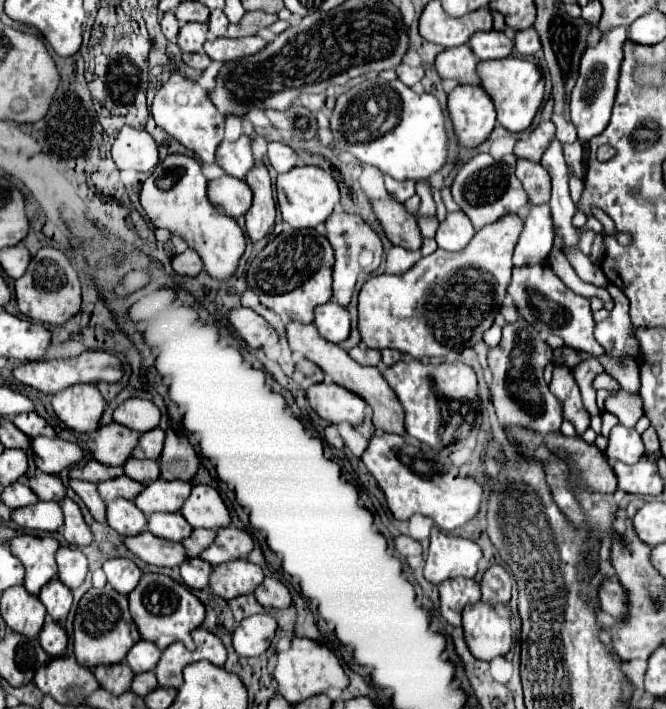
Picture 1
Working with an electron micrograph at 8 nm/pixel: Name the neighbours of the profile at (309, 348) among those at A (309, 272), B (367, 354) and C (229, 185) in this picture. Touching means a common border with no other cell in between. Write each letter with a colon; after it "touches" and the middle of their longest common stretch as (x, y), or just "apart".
A: touches (303, 322)
B: touches (361, 364)
C: apart

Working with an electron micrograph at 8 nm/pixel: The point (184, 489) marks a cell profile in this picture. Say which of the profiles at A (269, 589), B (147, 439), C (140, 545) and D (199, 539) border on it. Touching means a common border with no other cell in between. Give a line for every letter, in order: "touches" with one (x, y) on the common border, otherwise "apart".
A: apart
B: apart
C: apart
D: apart

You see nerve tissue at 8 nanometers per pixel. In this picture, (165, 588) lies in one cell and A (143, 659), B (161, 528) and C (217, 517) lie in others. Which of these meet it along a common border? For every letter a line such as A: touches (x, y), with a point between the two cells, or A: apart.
A: touches (152, 642)
B: apart
C: apart

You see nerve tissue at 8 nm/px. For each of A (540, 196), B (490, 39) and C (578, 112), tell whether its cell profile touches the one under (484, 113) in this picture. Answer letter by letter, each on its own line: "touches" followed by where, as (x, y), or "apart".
A: apart
B: apart
C: apart

